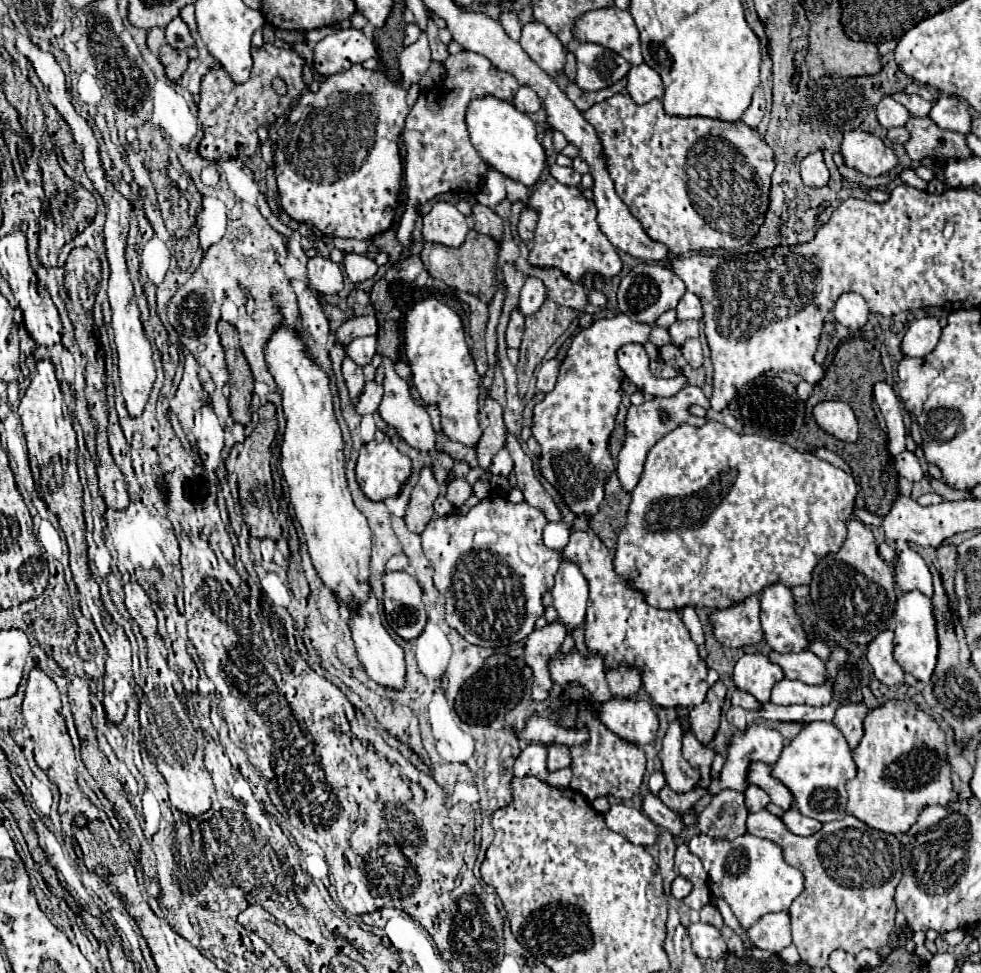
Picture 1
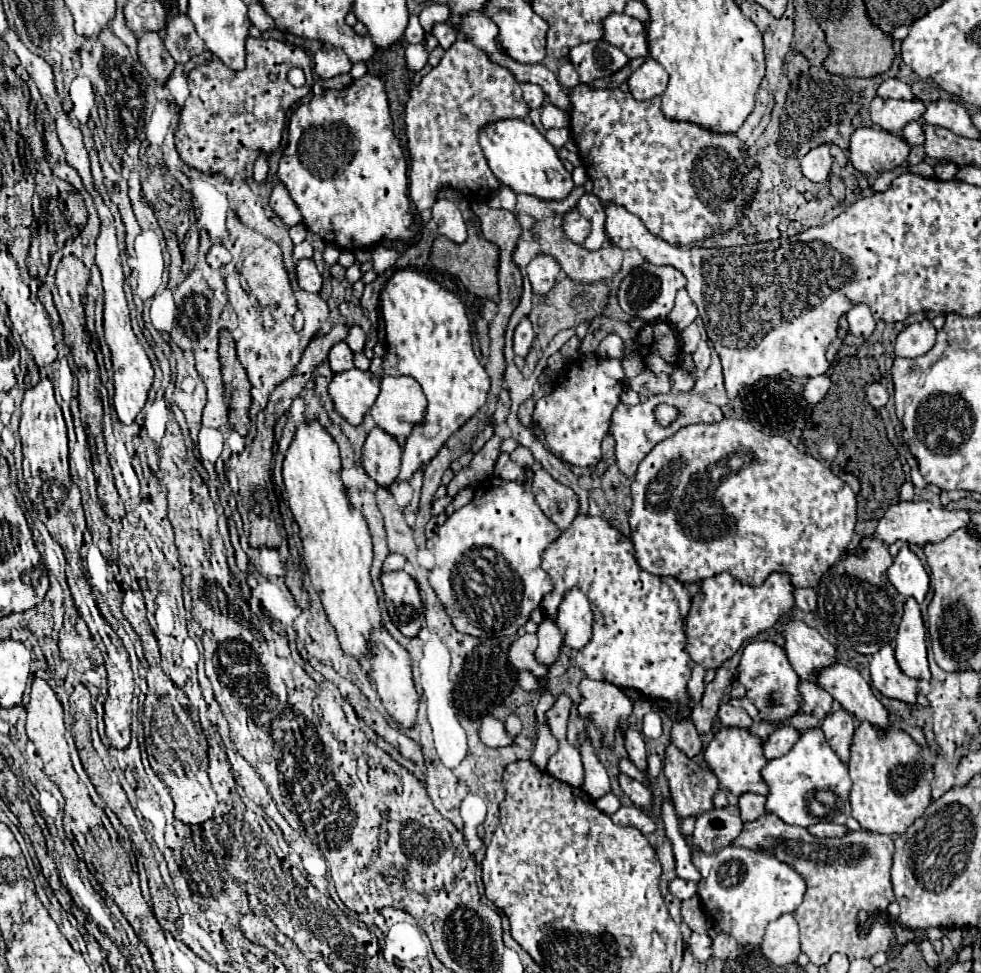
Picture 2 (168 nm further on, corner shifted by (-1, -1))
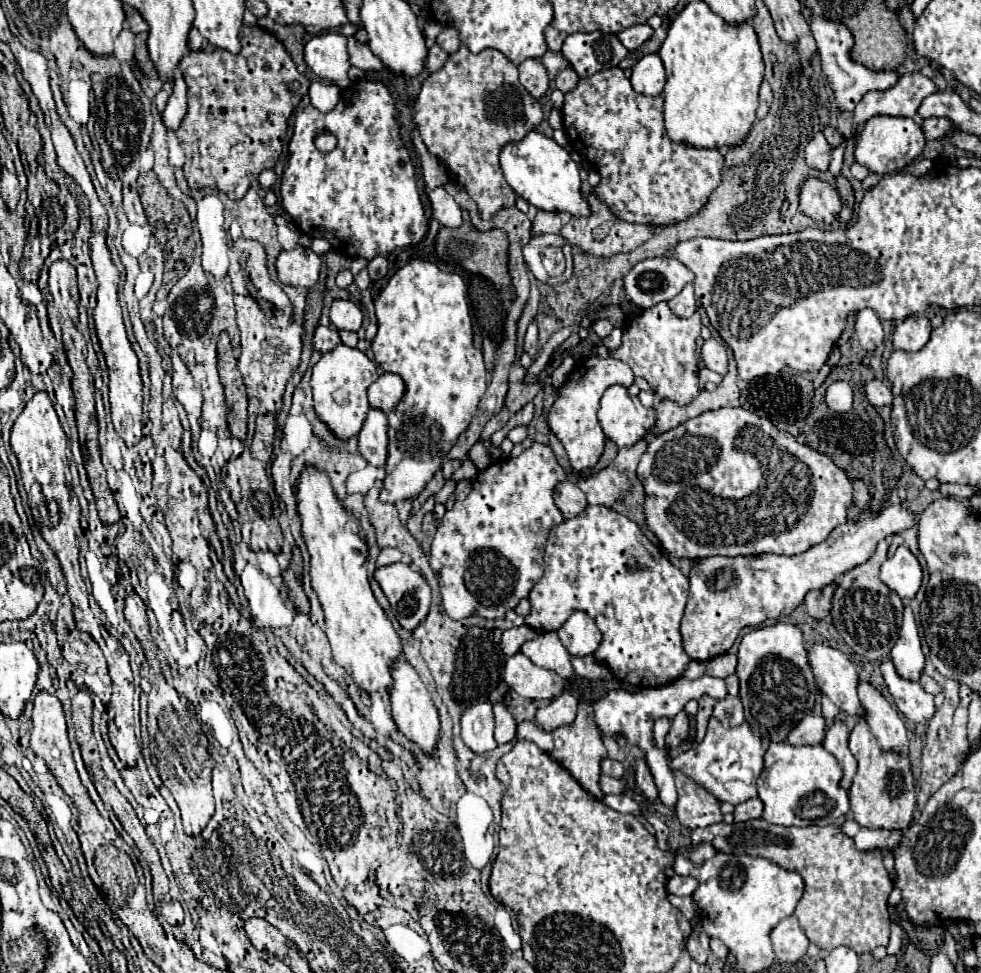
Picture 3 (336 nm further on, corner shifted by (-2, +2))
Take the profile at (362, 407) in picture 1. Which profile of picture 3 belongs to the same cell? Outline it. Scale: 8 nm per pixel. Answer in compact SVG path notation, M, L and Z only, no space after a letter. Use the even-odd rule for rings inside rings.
M337 344L333 350L325 352L321 360L313 366L311 390L313 390L313 408L321 422L327 424L331 434L341 442L347 442L351 436L357 436L363 418L369 410L367 386L377 378L377 366L371 362L359 348Z

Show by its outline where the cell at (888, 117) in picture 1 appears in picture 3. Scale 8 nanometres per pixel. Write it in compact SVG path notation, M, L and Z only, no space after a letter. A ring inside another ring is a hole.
M921 72L901 74L895 86L891 86L889 90L869 90L863 96L863 100L853 110L853 126L859 134L865 122L879 114L913 118L921 100L933 92L937 92L935 82Z

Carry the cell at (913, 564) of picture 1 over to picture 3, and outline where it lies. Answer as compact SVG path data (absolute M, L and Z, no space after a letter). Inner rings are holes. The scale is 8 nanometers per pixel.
M899 546L893 558L887 558L881 566L881 582L897 592L903 600L911 600L921 586L921 566L907 546Z

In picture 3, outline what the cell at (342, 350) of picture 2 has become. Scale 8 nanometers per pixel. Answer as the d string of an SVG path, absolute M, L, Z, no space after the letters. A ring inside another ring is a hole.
M321 324L315 328L315 332L313 332L313 346L319 352L331 350L331 346L335 346L335 342L341 342L341 338L339 338L335 328L327 328L327 326L321 326Z

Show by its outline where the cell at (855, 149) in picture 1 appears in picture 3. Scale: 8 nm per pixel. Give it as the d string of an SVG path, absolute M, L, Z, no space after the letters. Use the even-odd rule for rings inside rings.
M873 116L857 142L855 148L855 160L869 168L875 174L891 174L903 170L907 164L911 164L915 158L923 154L927 140L923 134L921 124L917 124L913 118L903 118L903 116Z

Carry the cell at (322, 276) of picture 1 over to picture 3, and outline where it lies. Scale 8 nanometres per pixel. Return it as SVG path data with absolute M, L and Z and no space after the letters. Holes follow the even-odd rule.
M295 246L289 252L285 250L279 252L275 260L275 268L277 268L279 282L289 286L311 288L319 278L321 258L311 248Z

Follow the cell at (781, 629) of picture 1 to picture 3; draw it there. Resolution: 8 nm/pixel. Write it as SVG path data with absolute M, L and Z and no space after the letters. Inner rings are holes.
M813 644L807 652L819 690L851 718L863 718L865 708L857 696L859 676L853 662L843 652L829 648L827 644Z

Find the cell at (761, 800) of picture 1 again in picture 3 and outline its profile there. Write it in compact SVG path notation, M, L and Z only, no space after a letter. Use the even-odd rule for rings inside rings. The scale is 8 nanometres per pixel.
M751 798L739 806L735 806L735 822L747 822L753 818L759 818L763 812L763 802L759 802L759 798Z

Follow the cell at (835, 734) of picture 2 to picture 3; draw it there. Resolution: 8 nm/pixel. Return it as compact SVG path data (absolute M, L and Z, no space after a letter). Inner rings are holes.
M835 720L833 726L827 728L827 736L825 736L825 742L823 742L825 750L831 752L837 758L839 766L843 768L843 778L841 778L839 786L845 788L845 790L849 790L851 780L857 772L857 762L855 762L849 746L847 746L847 736L849 736L849 732L847 732L845 724L841 720Z

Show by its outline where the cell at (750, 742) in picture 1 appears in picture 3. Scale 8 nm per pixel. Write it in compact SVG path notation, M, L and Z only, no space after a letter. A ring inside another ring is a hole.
M807 714L807 718L803 718L803 722L795 726L795 730L791 730L791 734L787 736L787 742L795 746L817 746L825 738L825 728L827 726L823 716Z

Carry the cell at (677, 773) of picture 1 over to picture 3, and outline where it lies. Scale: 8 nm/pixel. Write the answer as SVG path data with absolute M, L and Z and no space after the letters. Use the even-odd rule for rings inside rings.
M675 774L675 786L677 786L677 818L685 828L705 828L711 824L719 824L723 820L723 814L719 810L719 800L697 782L691 782L685 774Z

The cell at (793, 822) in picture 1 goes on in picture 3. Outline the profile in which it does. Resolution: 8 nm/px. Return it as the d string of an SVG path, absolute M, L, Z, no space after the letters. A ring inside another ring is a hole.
M853 818L845 820L841 824L841 830L855 840L861 852L879 850L881 854L887 854L887 852L893 852L901 844L901 838L903 838L901 830L885 830L885 828L871 830L871 828L859 826Z

